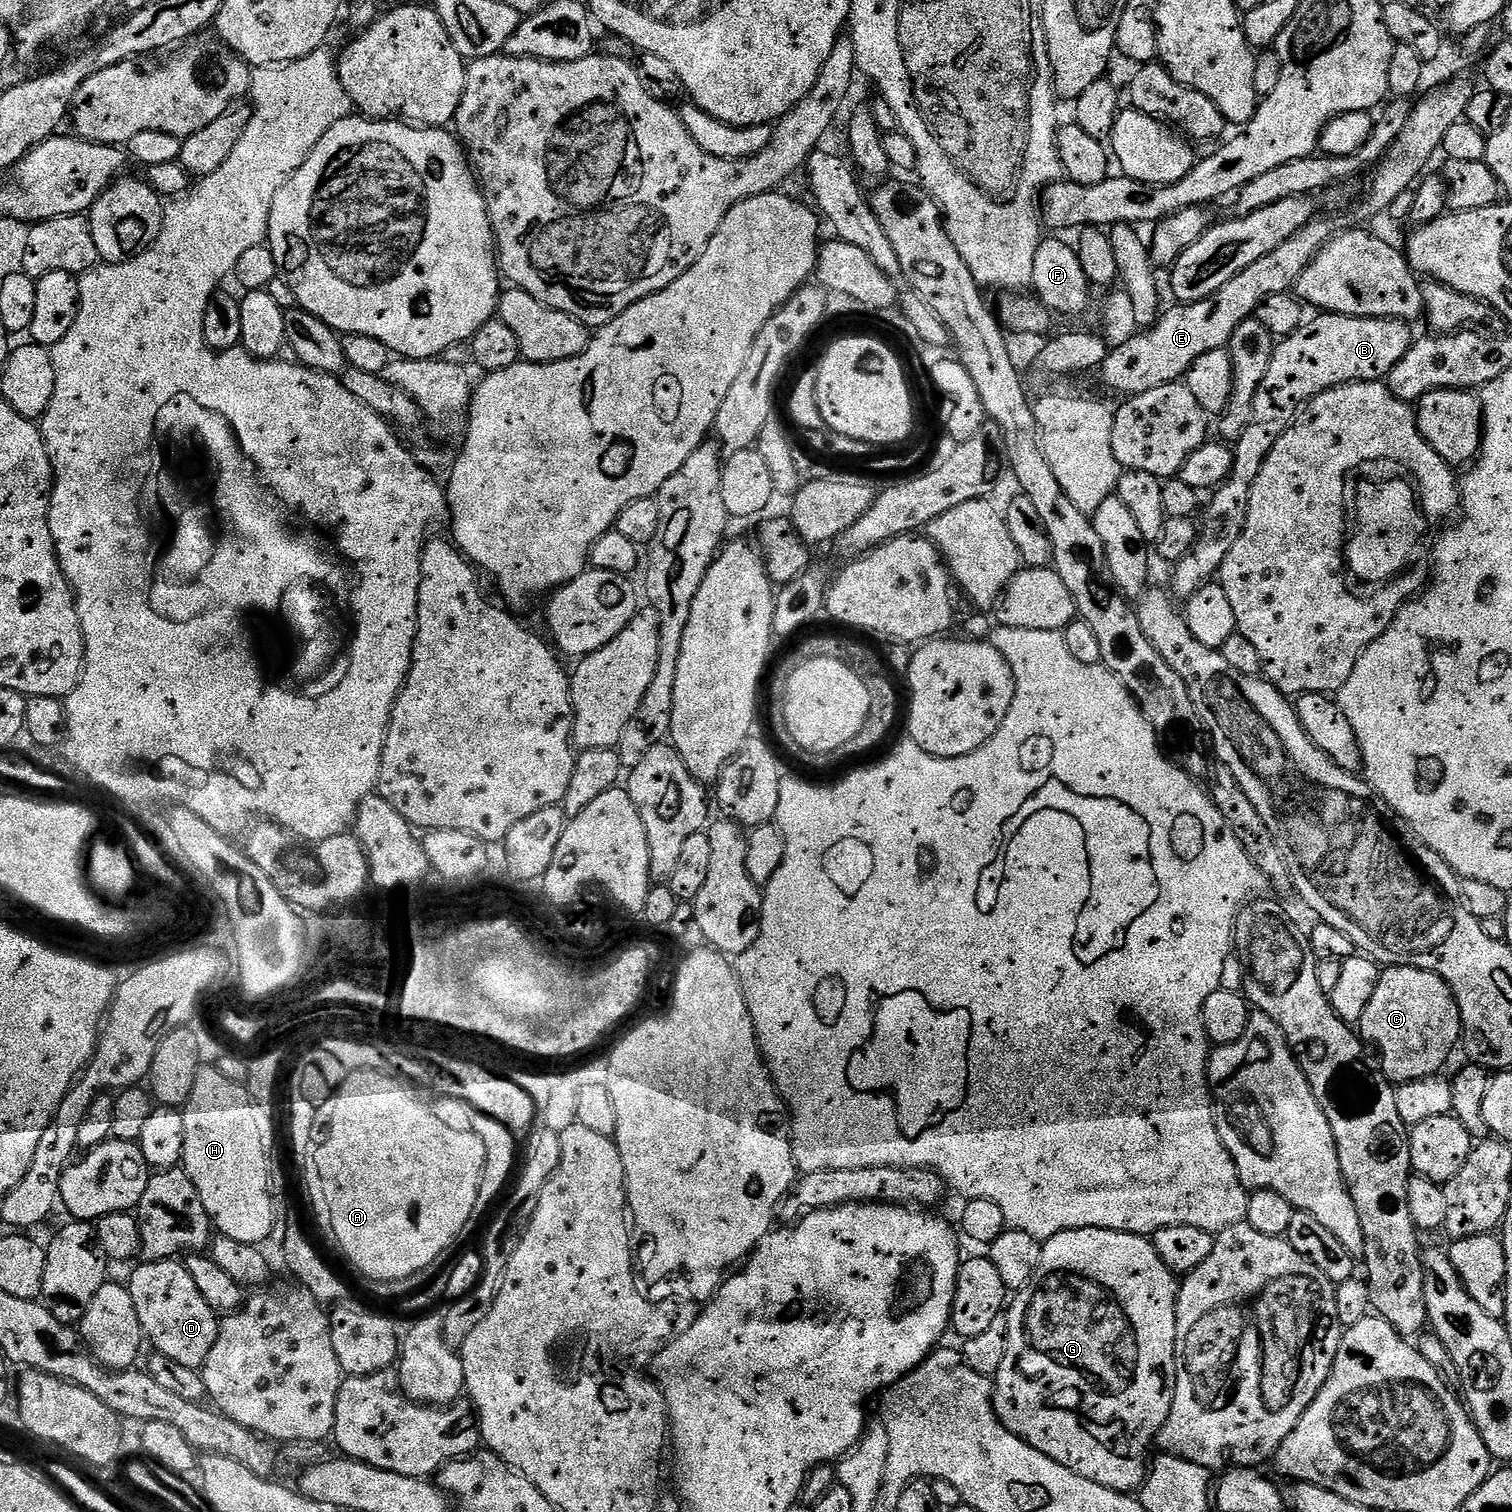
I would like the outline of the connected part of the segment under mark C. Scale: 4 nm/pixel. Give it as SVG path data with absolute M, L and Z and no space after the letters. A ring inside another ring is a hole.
M1388 966L1380 973L1378 990L1362 1014L1358 1032L1380 1051L1383 1075L1393 1085L1435 1076L1462 1040L1458 1002L1438 974L1410 966Z

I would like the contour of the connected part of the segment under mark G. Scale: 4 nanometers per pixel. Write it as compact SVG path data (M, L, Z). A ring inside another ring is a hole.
M1079 1228L1054 1234L1054 1238L1041 1243L1040 1261L1034 1270L1032 1280L1025 1288L1019 1289L1007 1305L1006 1358L1002 1358L1002 1366L994 1377L999 1391L1001 1388L1012 1399L1012 1404L1024 1423L1022 1432L1028 1443L1033 1444L1042 1454L1054 1458L1054 1462L1069 1468L1074 1474L1090 1482L1098 1482L1098 1486L1106 1486L1110 1490L1125 1494L1139 1489L1150 1471L1152 1447L1155 1446L1160 1431L1163 1428L1165 1431L1169 1427L1172 1418L1172 1392L1176 1389L1177 1291L1177 1273L1170 1271L1166 1262L1162 1262L1158 1250L1147 1236L1105 1228Z

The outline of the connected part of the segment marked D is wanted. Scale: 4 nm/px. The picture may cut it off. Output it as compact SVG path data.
M169 1258L140 1262L136 1266L132 1277L126 1280L126 1287L130 1290L130 1298L134 1298L134 1310L138 1310L138 1322L147 1343L153 1344L160 1356L174 1358L174 1362L182 1366L203 1369L220 1333L218 1314L208 1305L206 1298L202 1298L183 1263Z

